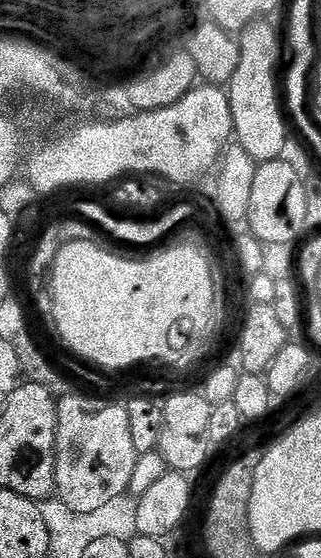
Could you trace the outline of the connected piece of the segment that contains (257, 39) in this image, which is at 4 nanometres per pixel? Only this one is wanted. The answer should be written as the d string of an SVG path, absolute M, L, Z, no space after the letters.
M256 20L238 35L239 63L237 72L233 72L229 83L229 97L231 100L231 125L233 138L241 148L249 154L256 163L273 162L284 157L283 149L287 146L287 126L283 123L285 110L281 105L281 90L275 87L275 69L279 66L279 34L270 26L270 21Z

